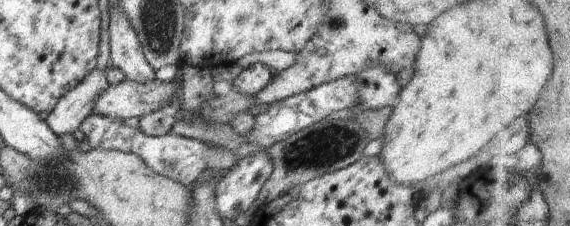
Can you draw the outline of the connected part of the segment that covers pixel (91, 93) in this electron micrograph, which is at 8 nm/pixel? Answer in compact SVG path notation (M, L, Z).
M94 68L82 81L63 95L45 122L57 135L74 133L80 124L93 113L95 101L110 85L104 71Z

